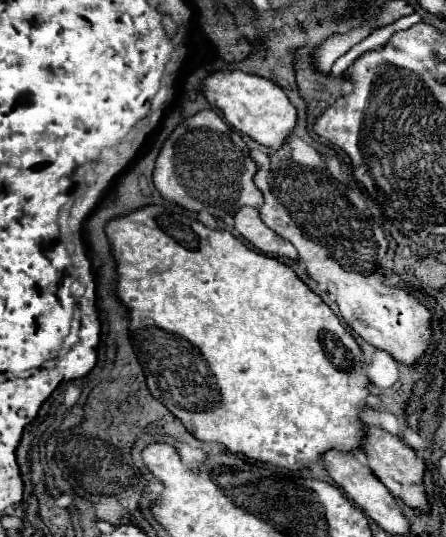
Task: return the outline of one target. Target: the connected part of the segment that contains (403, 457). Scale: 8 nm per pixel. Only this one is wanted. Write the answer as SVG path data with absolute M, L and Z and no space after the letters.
M368 426L366 430L366 444L362 448L366 452L368 464L372 468L372 472L380 478L380 482L384 482L384 486L396 496L400 498L406 506L422 512L422 514L430 514L430 506L426 500L426 494L422 490L424 486L424 474L426 474L426 464L420 456L416 456L416 452L406 446L398 436L382 430L382 428L374 428Z

